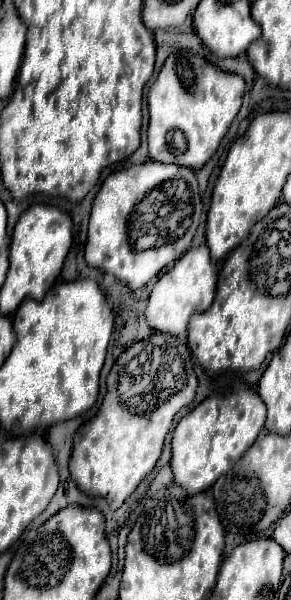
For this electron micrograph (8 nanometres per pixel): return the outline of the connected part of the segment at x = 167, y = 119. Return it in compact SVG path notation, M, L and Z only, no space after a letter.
M178 50L168 56L148 92L150 160L202 168L218 150L224 134L236 118L244 96L244 78L224 72L198 54Z

